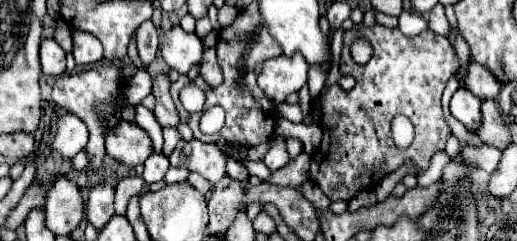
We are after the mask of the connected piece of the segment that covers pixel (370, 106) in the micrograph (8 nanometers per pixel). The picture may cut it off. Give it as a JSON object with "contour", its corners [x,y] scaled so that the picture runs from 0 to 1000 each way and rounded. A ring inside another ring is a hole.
{"contour":[[[737,100],[667,124],[656,299],[660,315],[683,315],[691,349],[675,382],[656,349],[621,373],[617,515],[625,531],[625,573],[602,647],[598,747],[617,772],[640,838],[675,838],[694,788],[721,780],[783,664],[799,664],[810,705],[826,705],[834,647],[861,614],[861,581],[872,548],[857,490],[853,398],[868,315],[884,290],[888,266],[868,166],[834,124],[799,158],[779,149],[772,116]],[[691,158],[702,158],[721,191],[721,232],[710,266],[691,266],[679,232],[679,183]],[[768,473],[787,481],[803,523],[803,573],[787,622],[764,614],[752,556],[752,515]]]}

